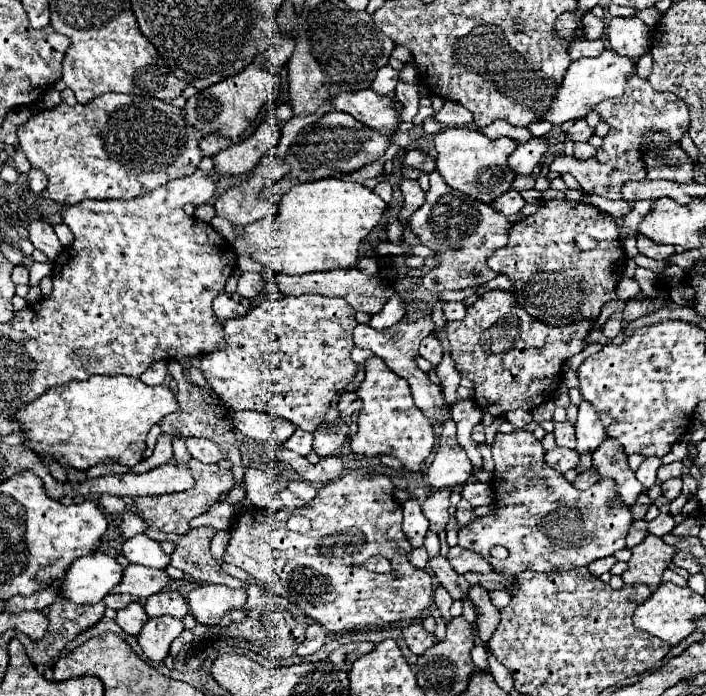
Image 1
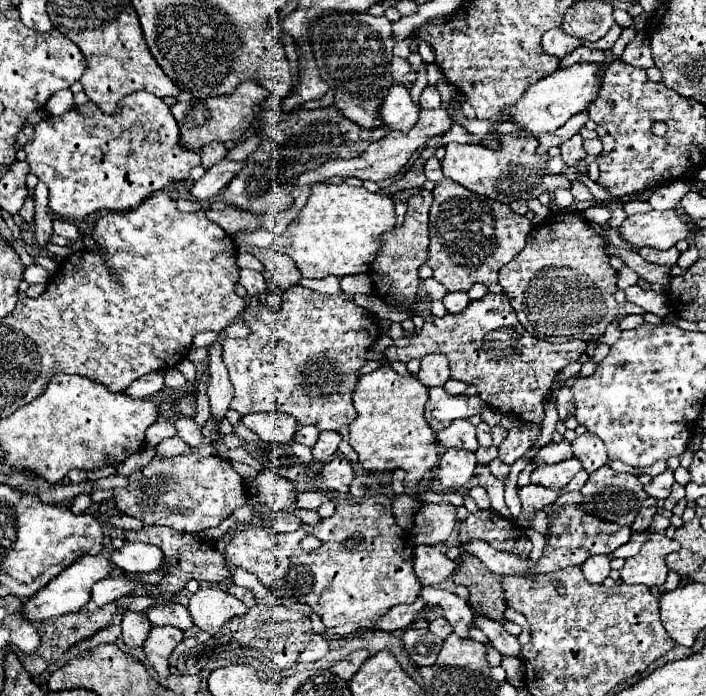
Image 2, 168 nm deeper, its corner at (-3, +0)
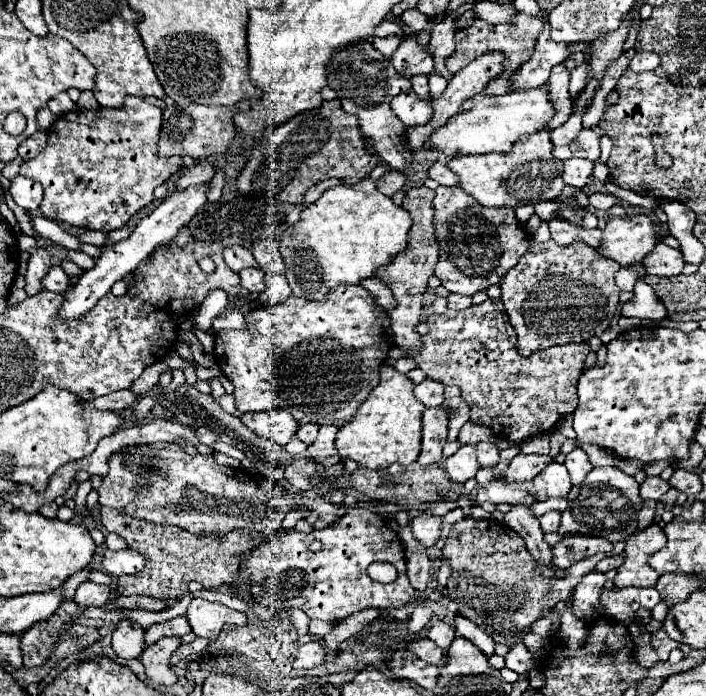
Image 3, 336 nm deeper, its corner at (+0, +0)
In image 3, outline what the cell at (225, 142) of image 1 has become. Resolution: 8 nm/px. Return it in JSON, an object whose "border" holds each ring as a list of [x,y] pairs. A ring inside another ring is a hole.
{"border":[[[206,159],[198,161],[194,167],[186,169],[180,177],[178,177],[178,183],[176,183],[176,189],[186,189],[190,185],[196,185],[196,183],[206,183],[214,177],[214,165]]]}

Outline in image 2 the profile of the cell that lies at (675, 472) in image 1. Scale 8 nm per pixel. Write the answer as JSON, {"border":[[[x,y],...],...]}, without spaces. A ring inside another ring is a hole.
{"border":[[[663,471],[661,475],[653,477],[651,483],[645,485],[645,491],[649,497],[655,497],[655,499],[667,499],[669,493],[671,493],[671,485],[675,483],[673,479],[673,471]]]}

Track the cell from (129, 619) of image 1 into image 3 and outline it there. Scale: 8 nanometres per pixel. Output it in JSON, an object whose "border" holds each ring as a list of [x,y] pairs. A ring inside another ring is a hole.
{"border":[[[122,619],[118,627],[114,629],[112,635],[112,649],[116,651],[118,657],[124,659],[134,659],[142,653],[144,649],[144,629],[140,623]]]}

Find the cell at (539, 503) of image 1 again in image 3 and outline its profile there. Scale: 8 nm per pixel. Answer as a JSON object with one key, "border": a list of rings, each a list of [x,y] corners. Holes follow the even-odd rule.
{"border":[[[572,533],[562,537],[554,547],[552,547],[552,565],[558,569],[568,569],[580,559],[586,559],[596,553],[610,553],[614,545],[604,539],[604,537],[594,537],[594,535],[580,535]]]}

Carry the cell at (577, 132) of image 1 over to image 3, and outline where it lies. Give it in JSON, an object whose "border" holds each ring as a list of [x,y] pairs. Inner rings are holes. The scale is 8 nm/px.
{"border":[[[566,159],[564,161],[564,183],[572,187],[584,187],[588,183],[588,177],[592,175],[592,161],[586,159]]]}

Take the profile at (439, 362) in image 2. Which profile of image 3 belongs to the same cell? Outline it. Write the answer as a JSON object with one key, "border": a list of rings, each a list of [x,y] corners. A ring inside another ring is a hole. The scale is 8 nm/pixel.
{"border":[[[426,377],[422,383],[418,383],[414,387],[414,395],[426,407],[434,407],[434,405],[442,405],[442,401],[444,401],[444,389],[446,389],[446,385],[442,381]]]}

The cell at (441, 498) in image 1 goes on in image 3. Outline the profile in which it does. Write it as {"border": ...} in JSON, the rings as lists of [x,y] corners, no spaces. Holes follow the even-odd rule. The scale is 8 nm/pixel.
{"border":[[[418,515],[412,521],[412,533],[424,547],[434,547],[442,535],[442,517],[438,515]]]}

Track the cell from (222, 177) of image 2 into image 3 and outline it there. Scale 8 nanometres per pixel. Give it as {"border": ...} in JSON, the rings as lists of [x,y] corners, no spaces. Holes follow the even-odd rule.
{"border":[[[208,183],[192,185],[192,187],[184,189],[184,191],[178,191],[178,189],[172,191],[150,215],[146,215],[146,217],[132,229],[130,237],[126,237],[124,241],[120,241],[120,243],[116,243],[114,247],[106,249],[106,251],[102,253],[102,257],[96,261],[96,267],[82,273],[78,285],[66,295],[66,301],[62,303],[62,309],[60,309],[60,315],[62,315],[64,319],[70,319],[70,317],[82,317],[84,313],[88,313],[88,311],[98,303],[100,297],[104,297],[106,293],[110,293],[110,289],[112,289],[112,285],[114,285],[116,281],[124,279],[130,271],[134,271],[136,265],[138,265],[144,257],[148,257],[148,255],[154,251],[154,247],[158,247],[160,243],[170,241],[170,239],[178,233],[178,229],[180,229],[182,225],[186,225],[186,223],[194,217],[194,213],[206,203],[206,193],[208,193],[208,191],[210,191],[210,185],[208,185]]]}

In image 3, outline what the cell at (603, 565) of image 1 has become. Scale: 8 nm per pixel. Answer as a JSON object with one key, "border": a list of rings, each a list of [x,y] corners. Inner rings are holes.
{"border":[[[590,571],[582,577],[582,581],[576,585],[574,593],[574,611],[576,617],[584,623],[590,623],[592,619],[600,617],[600,589],[604,587],[606,577],[600,571]]]}

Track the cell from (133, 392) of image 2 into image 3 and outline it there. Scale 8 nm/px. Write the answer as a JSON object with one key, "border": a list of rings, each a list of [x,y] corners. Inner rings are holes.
{"border":[[[124,389],[124,391],[114,391],[106,397],[98,397],[94,401],[82,401],[84,407],[94,407],[94,409],[110,409],[110,411],[122,411],[126,407],[130,407],[134,401],[138,399],[138,395],[132,389]]]}

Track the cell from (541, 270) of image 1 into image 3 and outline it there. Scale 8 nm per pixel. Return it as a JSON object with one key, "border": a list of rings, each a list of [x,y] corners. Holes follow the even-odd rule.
{"border":[[[554,239],[544,243],[532,241],[526,255],[520,257],[518,265],[500,283],[500,299],[518,335],[518,353],[526,355],[552,345],[600,337],[618,311],[620,289],[614,283],[618,269],[620,265],[614,259],[602,257],[582,241],[566,247],[556,245]]]}

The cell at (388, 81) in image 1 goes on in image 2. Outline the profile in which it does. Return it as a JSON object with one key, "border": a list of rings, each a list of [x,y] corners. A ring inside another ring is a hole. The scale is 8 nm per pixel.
{"border":[[[393,57],[391,69],[393,69],[393,79],[395,79],[399,85],[413,83],[415,77],[417,77],[417,69],[413,69],[411,63],[409,63],[407,59],[401,59],[401,57]]]}

